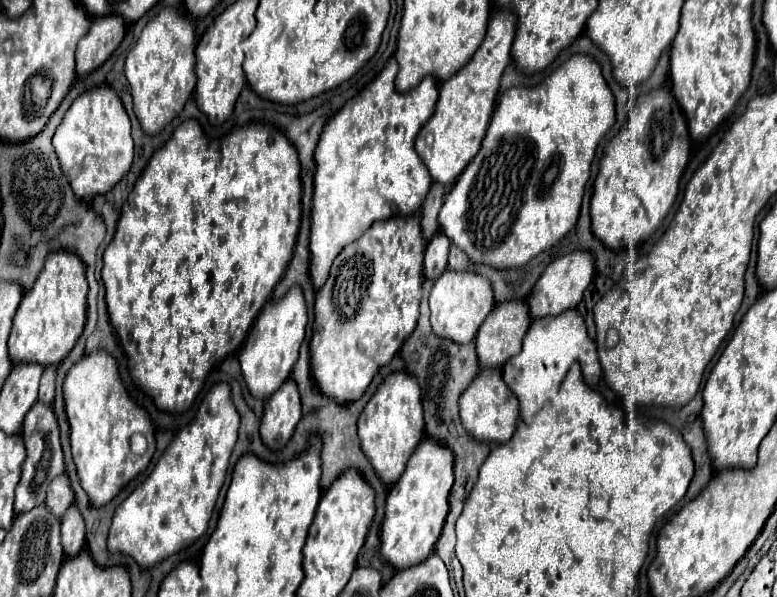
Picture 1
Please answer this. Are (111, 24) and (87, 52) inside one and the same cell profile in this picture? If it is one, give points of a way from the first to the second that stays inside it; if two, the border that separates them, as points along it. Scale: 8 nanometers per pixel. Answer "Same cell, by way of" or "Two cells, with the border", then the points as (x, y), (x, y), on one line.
Same cell, by way of (92, 40)

